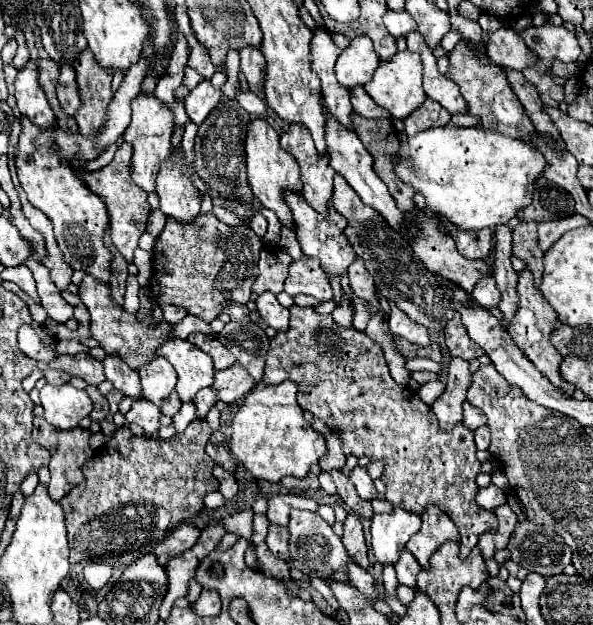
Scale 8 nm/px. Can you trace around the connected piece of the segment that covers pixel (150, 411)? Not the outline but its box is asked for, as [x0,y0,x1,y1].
[126,400,162,434]

